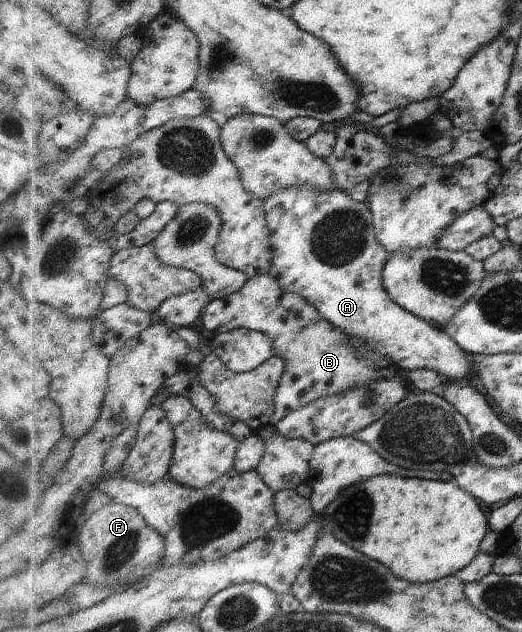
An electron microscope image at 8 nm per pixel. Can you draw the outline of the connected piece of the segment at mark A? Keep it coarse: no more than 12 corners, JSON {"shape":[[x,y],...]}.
{"shape":[[286,188],[264,200],[268,272],[392,366],[473,371],[399,306],[368,203]]}

